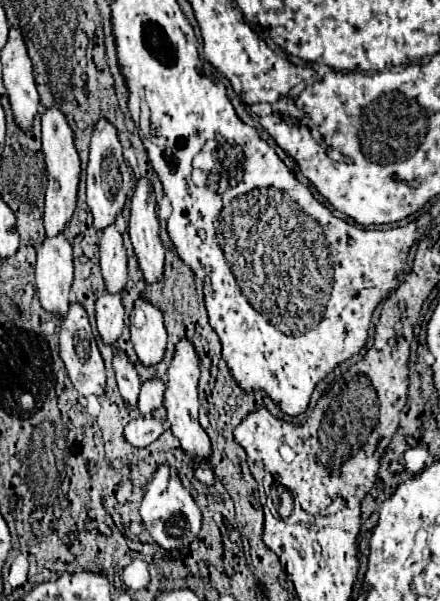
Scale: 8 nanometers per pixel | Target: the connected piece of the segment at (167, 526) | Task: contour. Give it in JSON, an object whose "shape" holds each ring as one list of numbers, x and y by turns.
{"shape":[[159,466,149,490,143,496,143,504,141,504,141,518,143,518,143,526,147,528,147,532,151,534,153,542,157,542,163,550,165,550,165,558,167,560,177,560,181,556,181,552,197,538,199,530,201,530,201,510,195,504,195,500,191,498,191,494,183,488,177,470,173,466]]}

